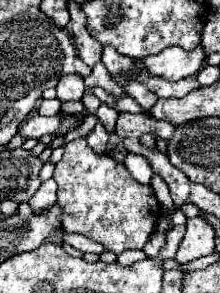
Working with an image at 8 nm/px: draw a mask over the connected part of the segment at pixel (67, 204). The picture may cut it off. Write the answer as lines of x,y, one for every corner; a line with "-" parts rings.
85,136
75,138
63,148
65,154
55,164
53,172
53,180
59,186
57,204
61,204
63,228
91,238
115,254
129,248
141,250
155,232
157,216
161,212
153,188
149,184
139,184
125,164
113,160
107,152
97,156
97,152
89,148

